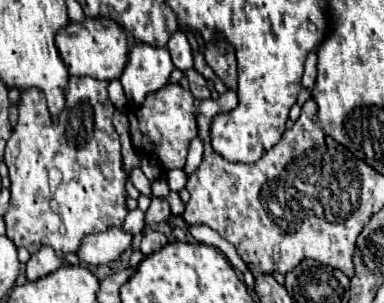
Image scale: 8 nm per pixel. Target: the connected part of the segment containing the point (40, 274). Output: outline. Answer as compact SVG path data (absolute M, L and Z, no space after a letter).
M44 246L38 254L32 254L28 264L26 264L26 276L30 282L40 280L52 272L56 272L64 262L56 256L54 250L50 250L48 246Z

